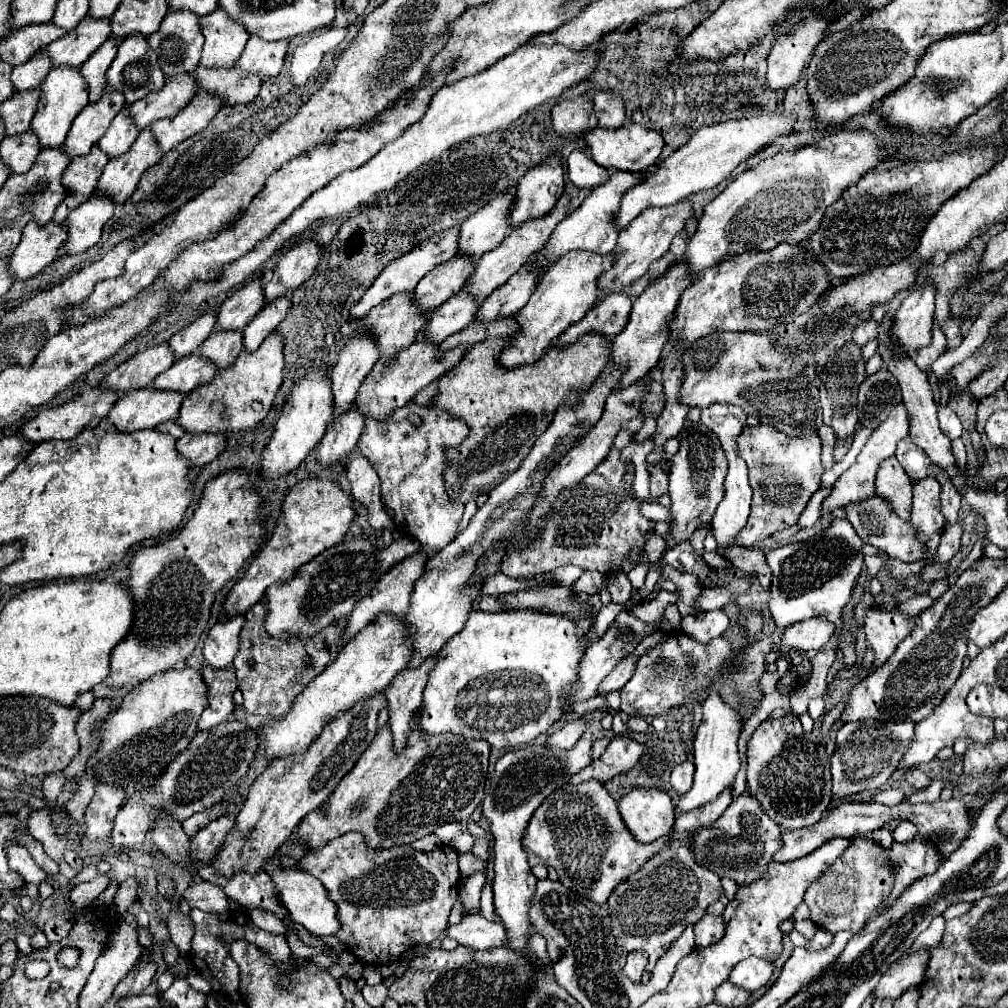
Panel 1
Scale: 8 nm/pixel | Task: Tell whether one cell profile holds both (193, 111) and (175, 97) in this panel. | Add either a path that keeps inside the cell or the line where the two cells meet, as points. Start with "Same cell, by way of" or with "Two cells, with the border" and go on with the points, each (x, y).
Two cells, with the border (150, 126), (158, 120), (174, 118), (192, 100), (196, 92)

